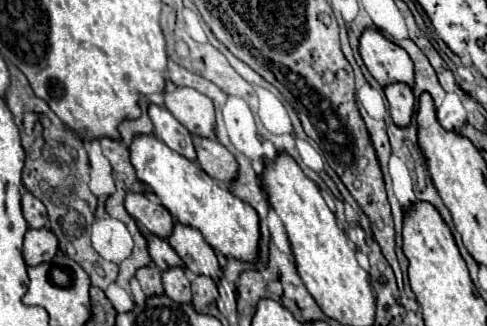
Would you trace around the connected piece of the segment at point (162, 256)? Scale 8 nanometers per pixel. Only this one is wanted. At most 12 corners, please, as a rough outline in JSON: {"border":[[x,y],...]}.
{"border":[[142,234],[148,240],[152,262],[162,270],[184,268],[184,262],[166,240]]}

